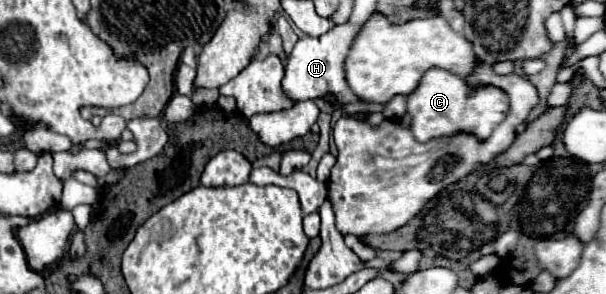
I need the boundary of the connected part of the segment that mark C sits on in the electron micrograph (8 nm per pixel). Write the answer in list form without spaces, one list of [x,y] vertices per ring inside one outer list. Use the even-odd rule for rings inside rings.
[[[430,68],[418,88],[408,96],[408,114],[412,118],[412,134],[418,142],[434,138],[450,138],[454,134],[474,134],[478,140],[490,138],[492,130],[506,118],[510,110],[508,94],[490,84],[470,86],[464,78],[442,68]]]

